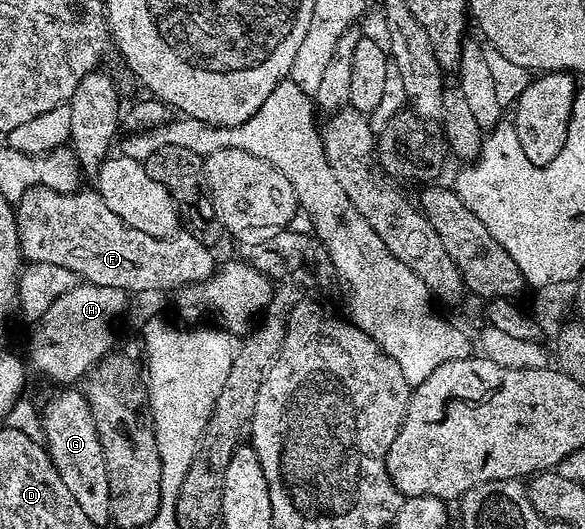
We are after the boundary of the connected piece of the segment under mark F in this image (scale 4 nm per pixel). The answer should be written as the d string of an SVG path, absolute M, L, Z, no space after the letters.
M36 187L27 189L21 200L16 201L17 234L21 243L21 255L26 261L38 264L51 262L51 266L67 266L82 281L99 286L124 288L130 294L136 292L165 292L168 288L180 290L186 284L200 284L212 276L219 260L213 257L214 249L199 242L188 230L178 231L175 236L152 236L135 230L114 214L95 190L78 190L59 193L55 190Z

